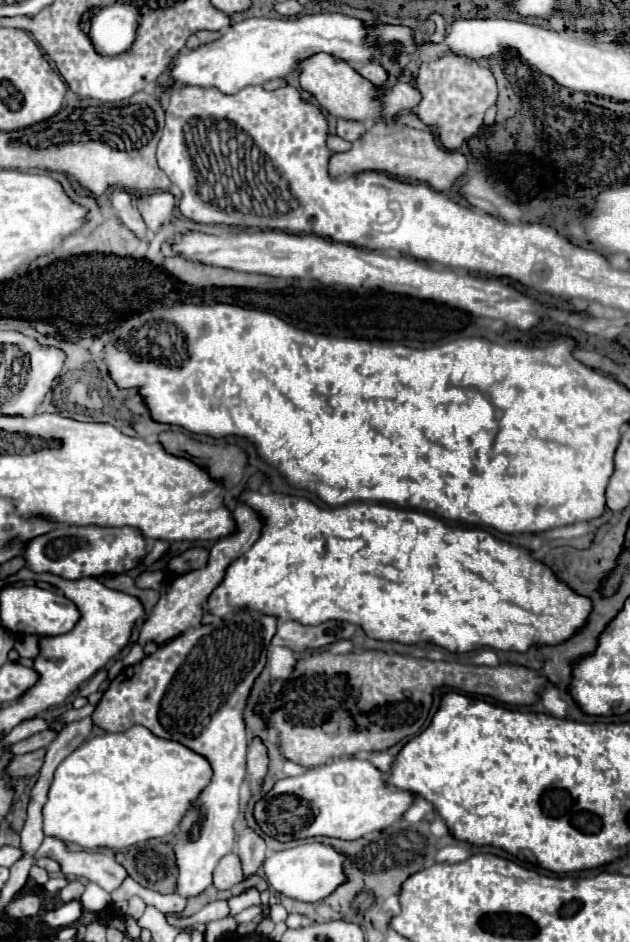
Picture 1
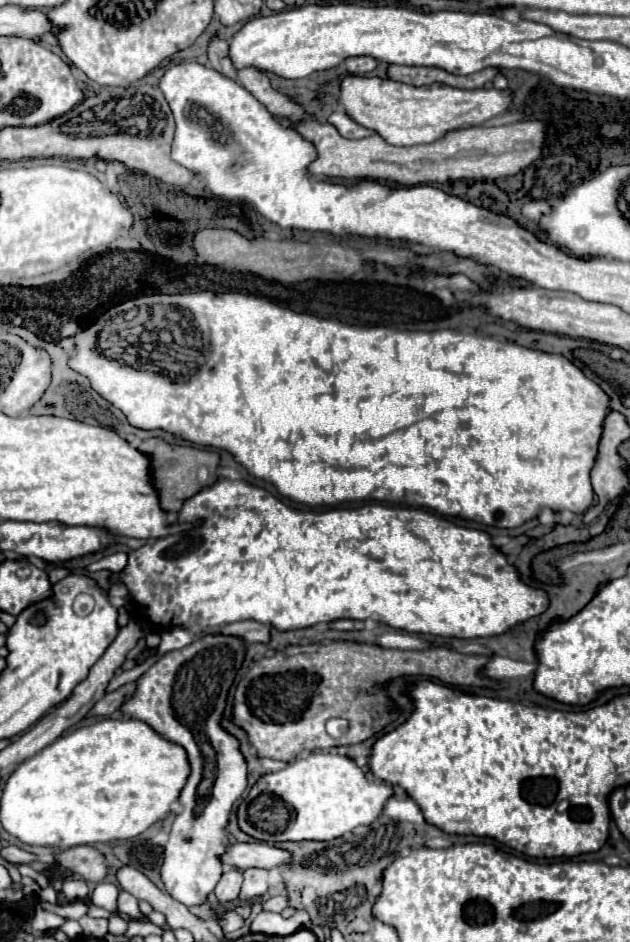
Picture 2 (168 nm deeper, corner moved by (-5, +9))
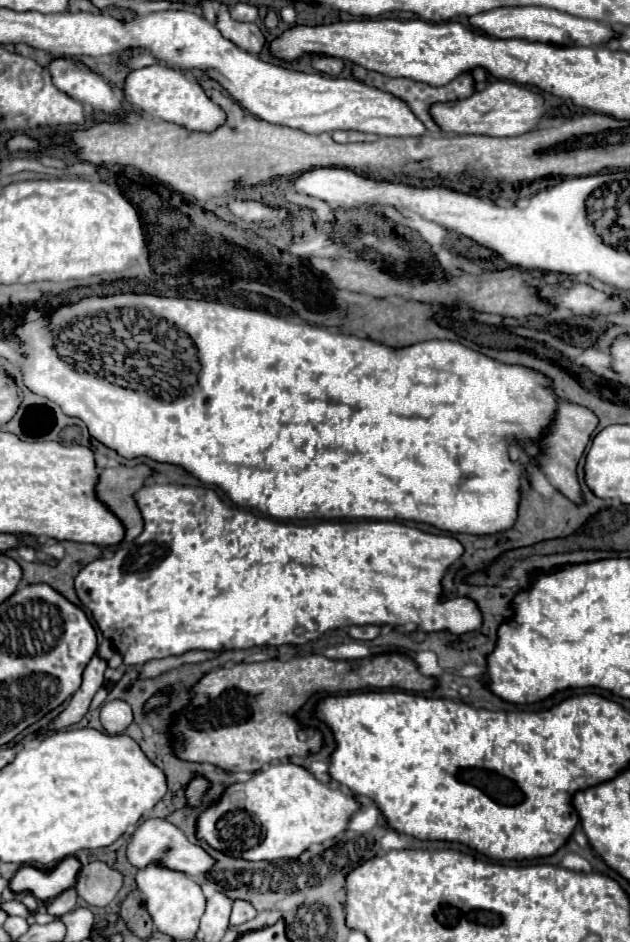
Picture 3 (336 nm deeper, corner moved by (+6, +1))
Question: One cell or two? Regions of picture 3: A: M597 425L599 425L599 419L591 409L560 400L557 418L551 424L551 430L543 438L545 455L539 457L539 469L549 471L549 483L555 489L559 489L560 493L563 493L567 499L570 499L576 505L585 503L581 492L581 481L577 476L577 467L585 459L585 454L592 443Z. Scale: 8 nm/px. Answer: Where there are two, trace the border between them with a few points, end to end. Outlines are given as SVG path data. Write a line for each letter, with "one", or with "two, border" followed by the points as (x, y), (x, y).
A: one

